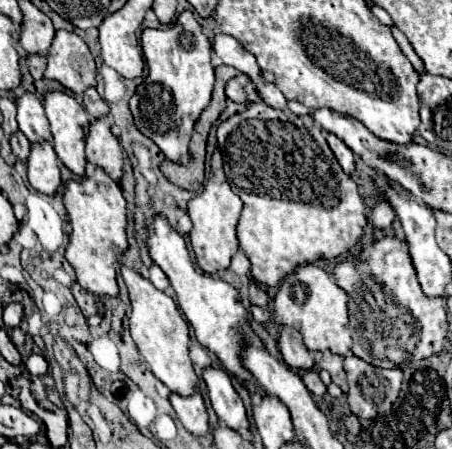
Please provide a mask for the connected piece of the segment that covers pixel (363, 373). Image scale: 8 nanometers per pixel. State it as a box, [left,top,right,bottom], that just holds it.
[345,353,403,419]

